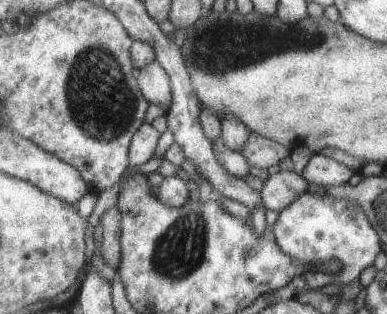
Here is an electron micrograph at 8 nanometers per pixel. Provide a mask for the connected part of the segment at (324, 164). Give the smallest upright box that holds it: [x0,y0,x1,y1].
[301,152,355,189]

